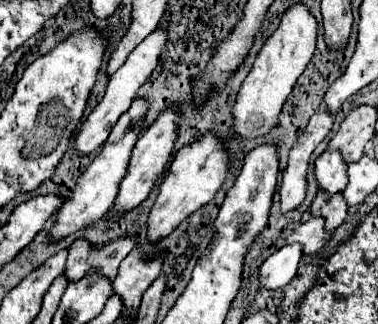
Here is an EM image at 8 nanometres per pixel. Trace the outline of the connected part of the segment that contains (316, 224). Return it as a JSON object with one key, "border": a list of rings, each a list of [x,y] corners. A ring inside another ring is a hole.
{"border":[[[310,217],[306,223],[300,223],[292,235],[286,239],[286,243],[302,243],[304,255],[316,253],[328,239],[332,237],[330,231],[324,231],[324,219]]]}

